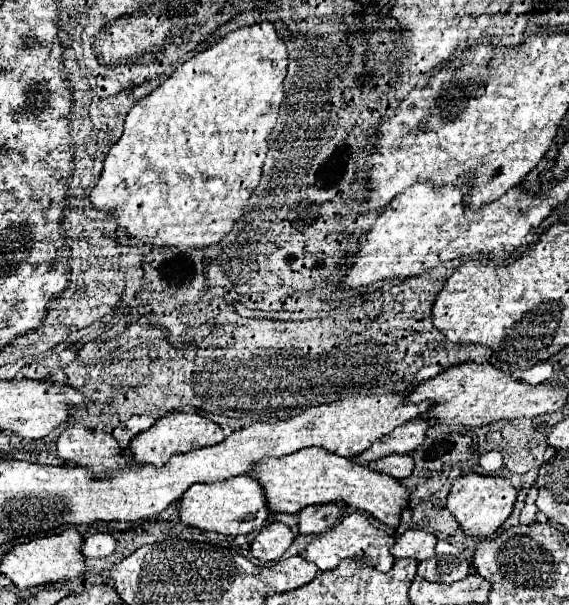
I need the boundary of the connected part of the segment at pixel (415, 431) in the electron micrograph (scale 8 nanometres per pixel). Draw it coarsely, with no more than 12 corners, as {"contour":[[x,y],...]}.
{"contour":[[428,420],[394,428],[358,456],[366,466],[392,452],[414,452],[424,442]]}

